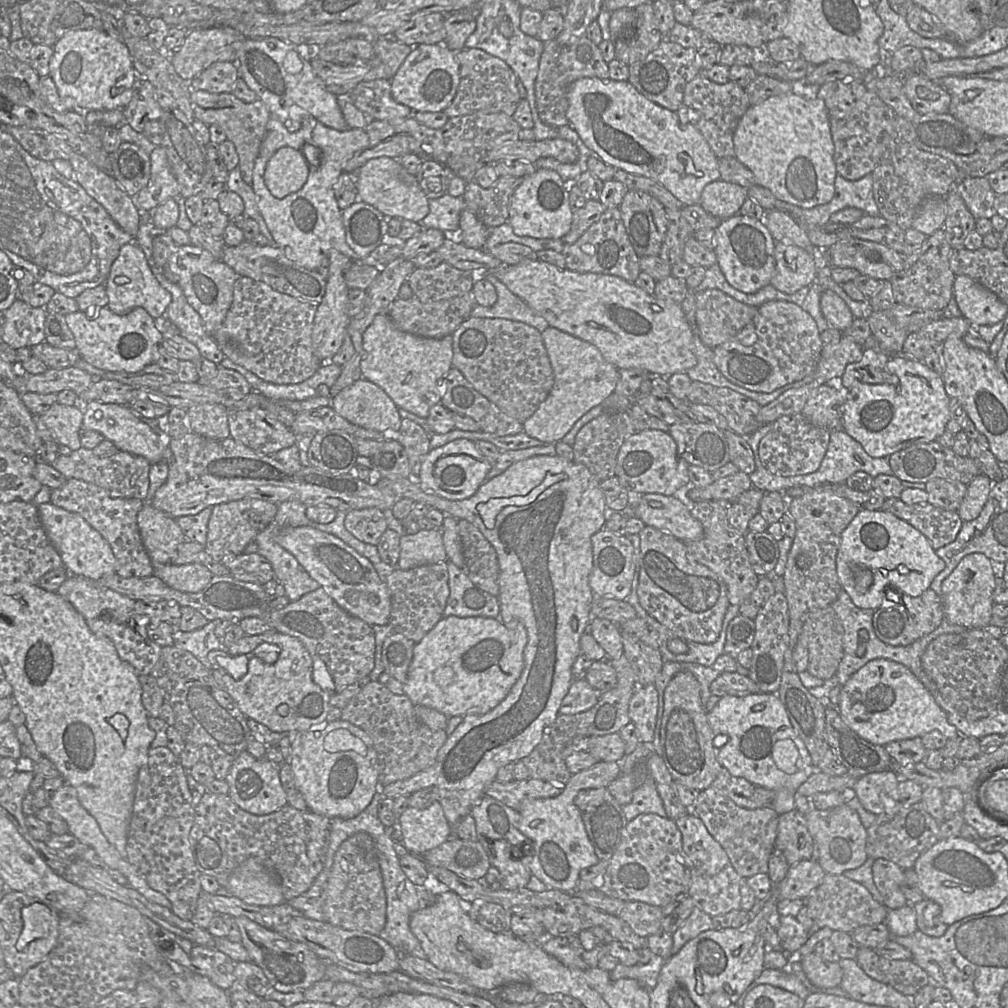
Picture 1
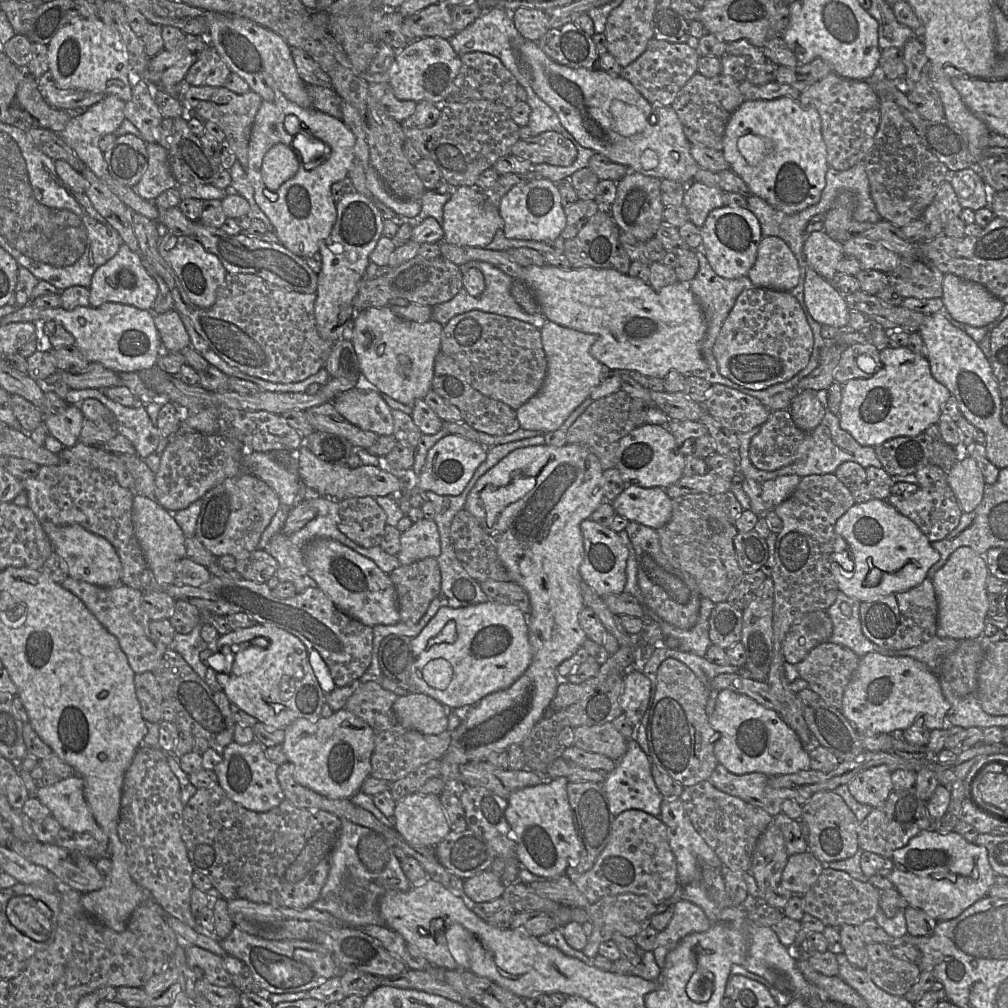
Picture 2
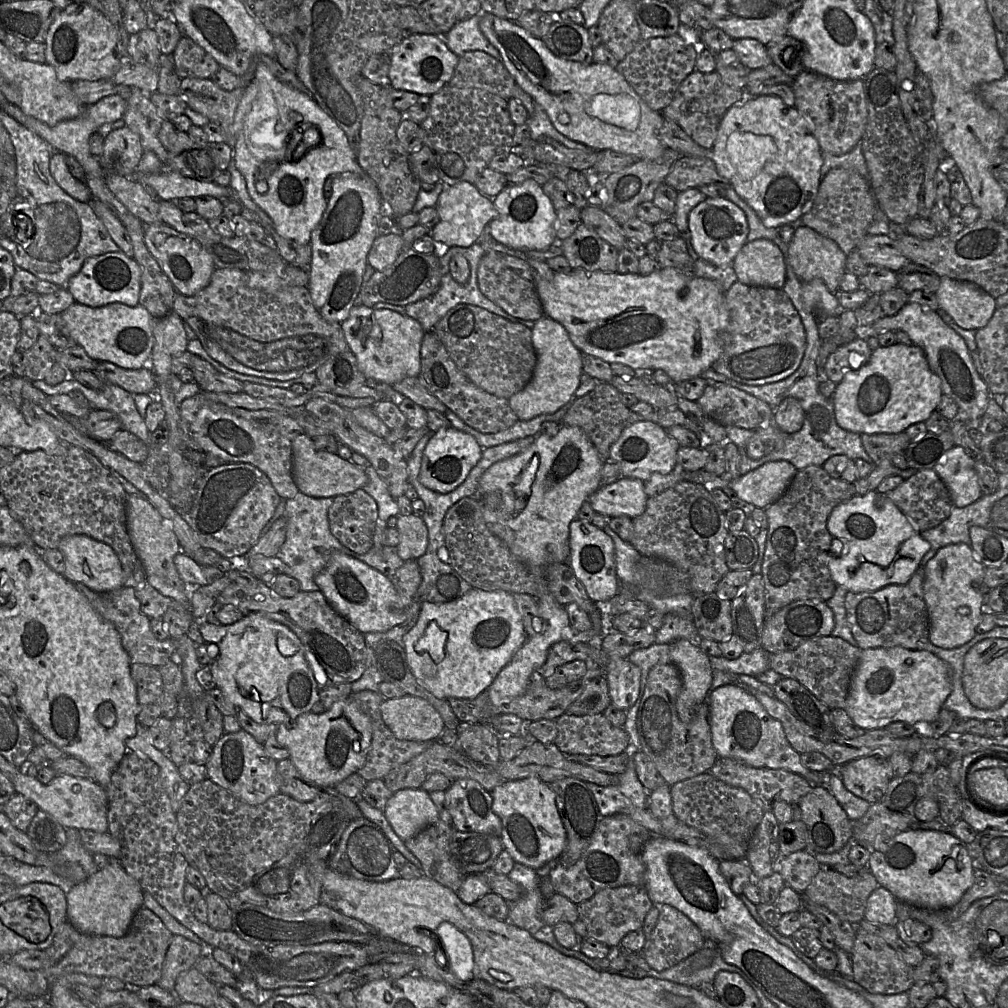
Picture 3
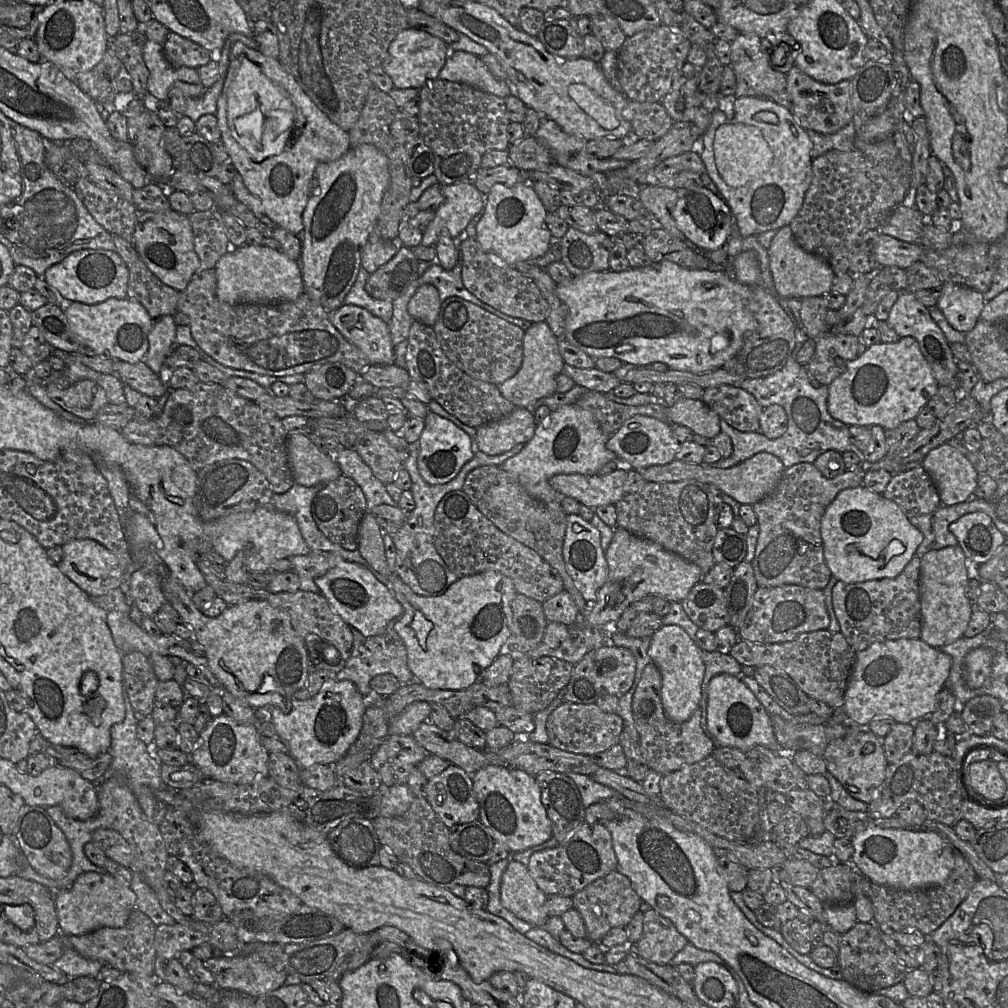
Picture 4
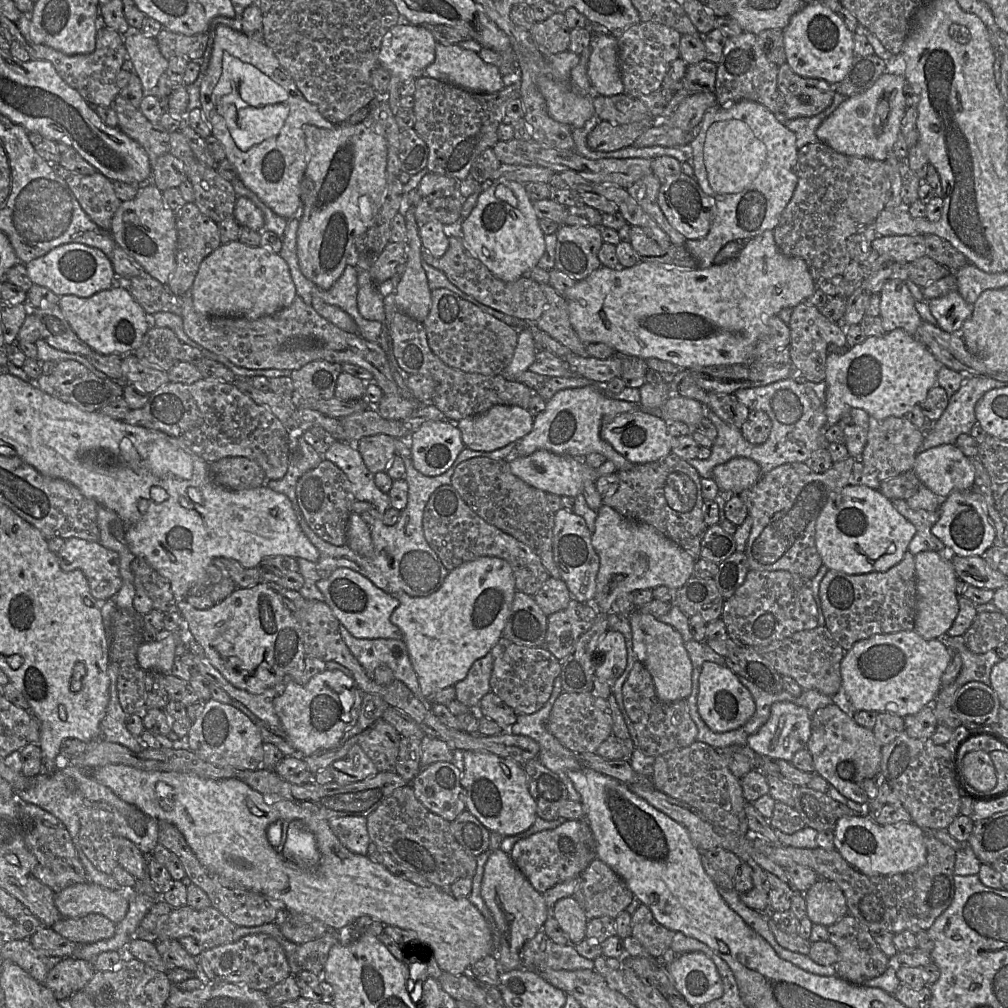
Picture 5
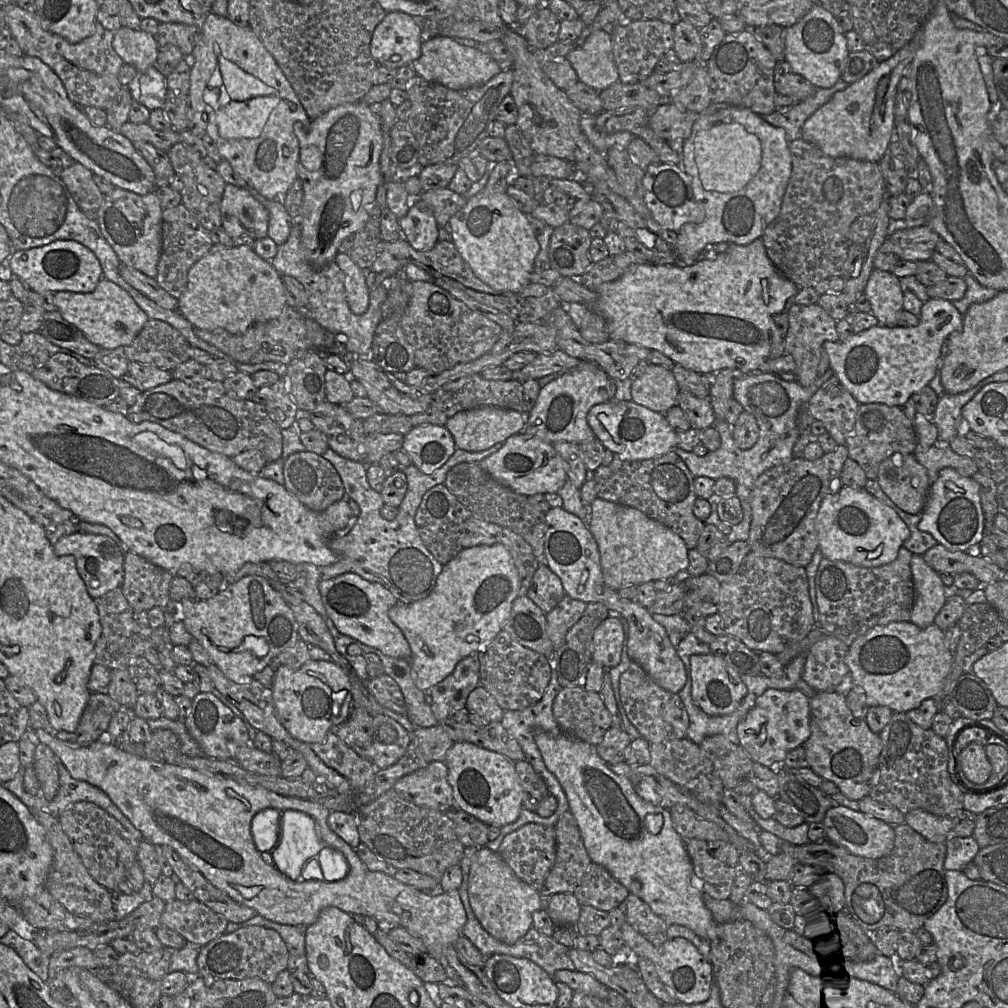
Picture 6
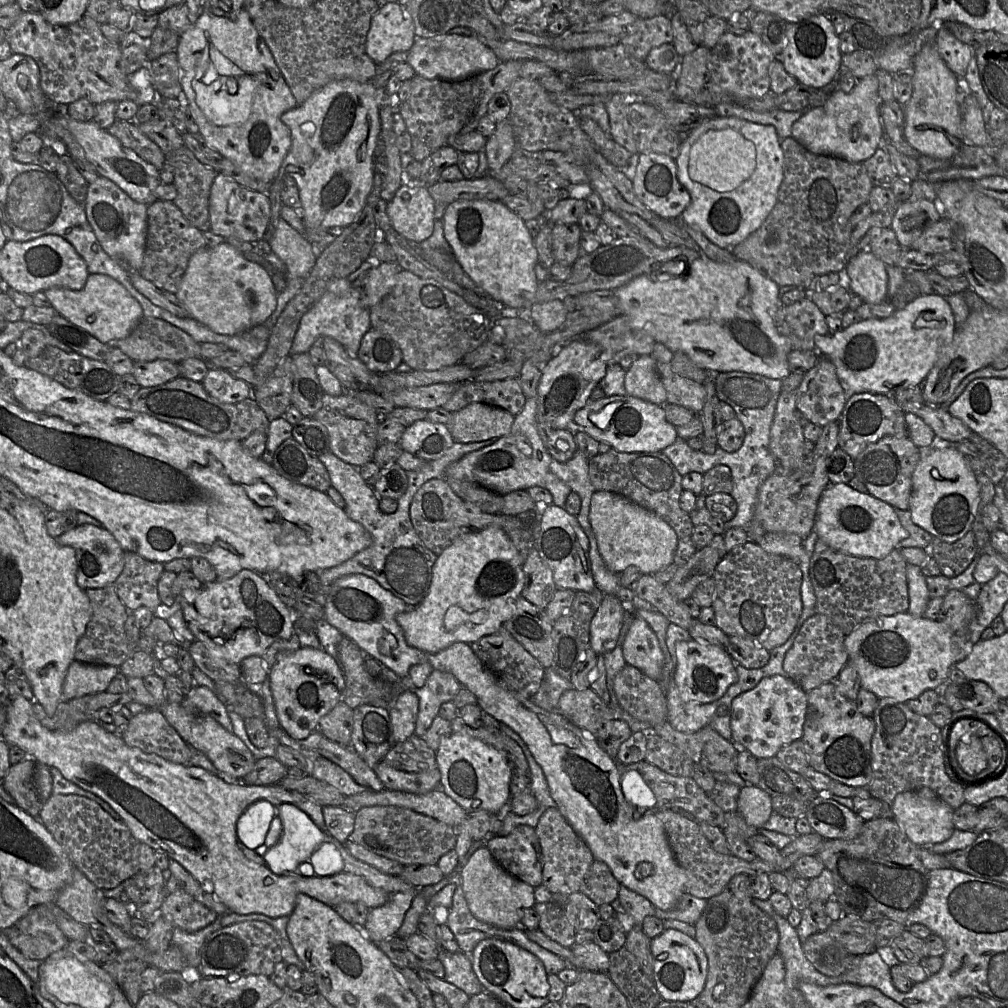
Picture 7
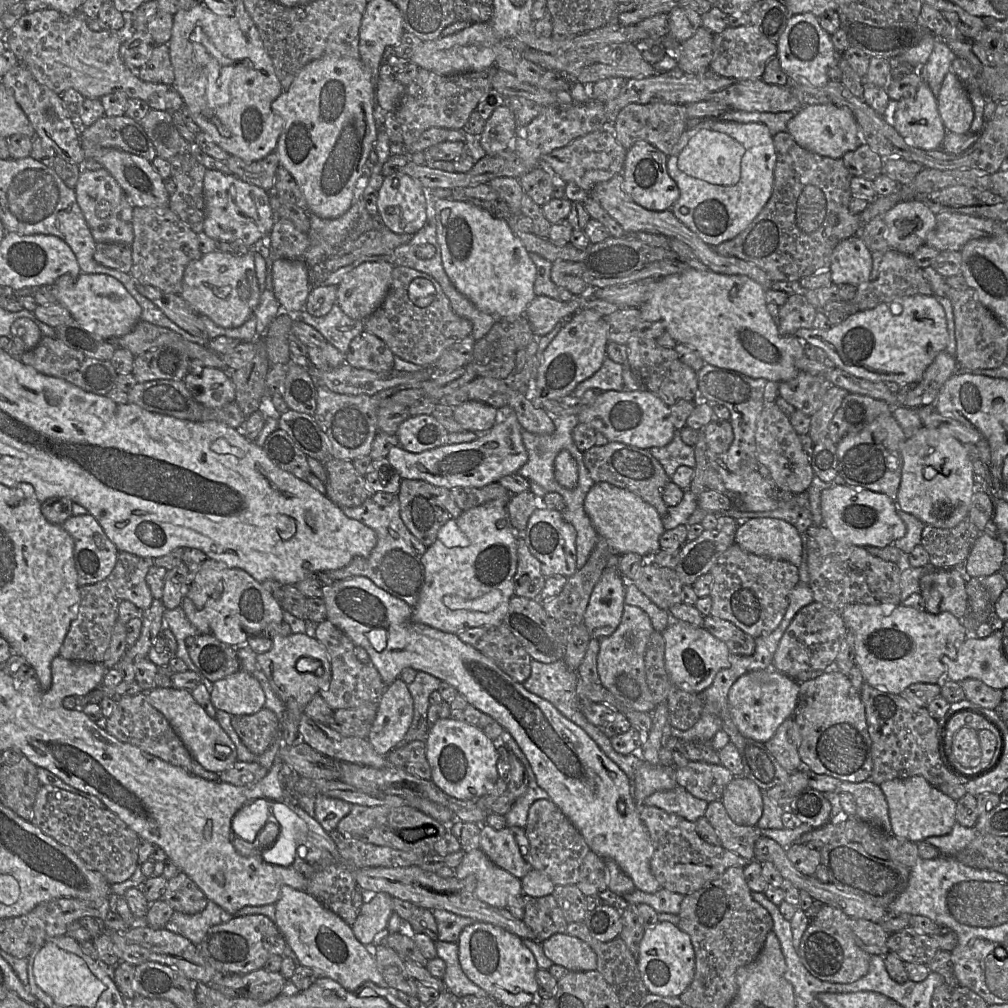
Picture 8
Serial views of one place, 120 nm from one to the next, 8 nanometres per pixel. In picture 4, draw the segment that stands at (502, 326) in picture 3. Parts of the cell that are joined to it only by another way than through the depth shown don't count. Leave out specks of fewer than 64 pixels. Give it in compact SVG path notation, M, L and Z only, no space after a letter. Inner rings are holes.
M452 296L441 302L438 318L432 327L445 355L473 378L499 386L513 377L521 368L525 331L519 326L461 297Z

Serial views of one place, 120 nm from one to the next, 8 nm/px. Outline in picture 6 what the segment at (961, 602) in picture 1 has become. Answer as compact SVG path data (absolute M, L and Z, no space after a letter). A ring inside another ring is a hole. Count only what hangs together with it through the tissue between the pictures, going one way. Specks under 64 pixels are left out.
M913 554L910 566L915 590L910 621L924 628L933 624L946 601L945 585L922 555Z

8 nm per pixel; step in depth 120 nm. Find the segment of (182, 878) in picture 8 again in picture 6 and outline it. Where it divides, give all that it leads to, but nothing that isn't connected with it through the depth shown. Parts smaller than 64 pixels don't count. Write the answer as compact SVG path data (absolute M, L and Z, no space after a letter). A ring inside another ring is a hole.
M177 898L165 904L160 924L180 934L187 942L204 946L226 933L228 920L221 914L212 911L198 900L180 901Z

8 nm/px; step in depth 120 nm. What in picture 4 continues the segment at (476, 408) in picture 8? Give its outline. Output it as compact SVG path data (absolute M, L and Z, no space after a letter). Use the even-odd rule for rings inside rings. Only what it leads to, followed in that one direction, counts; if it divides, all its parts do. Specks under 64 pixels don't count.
M516 407L510 414L476 429L474 447L488 455L509 451L534 436L535 418L527 408Z

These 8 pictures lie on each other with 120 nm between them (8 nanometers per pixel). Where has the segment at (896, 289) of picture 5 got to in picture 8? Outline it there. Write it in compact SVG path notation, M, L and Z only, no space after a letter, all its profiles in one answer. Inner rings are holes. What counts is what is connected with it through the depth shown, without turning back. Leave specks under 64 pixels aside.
M859 235L851 236L841 241L831 255L830 272L832 282L838 286L847 283L857 287L870 280L872 266L872 252L866 247Z

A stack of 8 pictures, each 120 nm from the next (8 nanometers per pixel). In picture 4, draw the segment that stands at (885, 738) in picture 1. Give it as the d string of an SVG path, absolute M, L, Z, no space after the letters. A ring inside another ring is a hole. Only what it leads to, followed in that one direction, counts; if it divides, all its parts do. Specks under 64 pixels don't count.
M919 639L875 642L856 653L846 686L843 713L850 723L867 727L873 719L892 718L910 723L928 717L935 710L937 696L946 686L951 657Z

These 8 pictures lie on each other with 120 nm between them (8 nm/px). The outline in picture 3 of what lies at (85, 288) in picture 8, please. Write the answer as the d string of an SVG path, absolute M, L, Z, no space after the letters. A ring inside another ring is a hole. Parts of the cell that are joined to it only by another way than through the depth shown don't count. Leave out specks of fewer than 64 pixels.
M114 302L101 307L74 303L61 313L69 333L87 354L98 362L111 362L127 369L150 366L155 344L155 318L140 304L134 307Z

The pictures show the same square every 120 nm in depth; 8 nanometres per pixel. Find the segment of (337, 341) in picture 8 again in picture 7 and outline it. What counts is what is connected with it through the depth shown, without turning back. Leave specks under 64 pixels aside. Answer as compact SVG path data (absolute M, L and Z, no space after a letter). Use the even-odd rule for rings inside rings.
M347 278L337 279L332 282L320 300L302 317L293 340L291 354L307 353L312 346L319 344L320 338L330 337L340 343L351 356L357 356L362 338L371 329L370 309L365 307L363 303L362 289L353 287Z

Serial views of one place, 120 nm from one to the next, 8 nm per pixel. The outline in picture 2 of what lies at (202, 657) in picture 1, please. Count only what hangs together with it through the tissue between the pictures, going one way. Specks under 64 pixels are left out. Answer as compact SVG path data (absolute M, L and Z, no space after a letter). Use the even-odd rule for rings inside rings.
M199 621L189 634L175 634L169 648L179 653L196 674L204 680L208 666L200 658L200 653L209 648L201 637L201 629L206 621Z

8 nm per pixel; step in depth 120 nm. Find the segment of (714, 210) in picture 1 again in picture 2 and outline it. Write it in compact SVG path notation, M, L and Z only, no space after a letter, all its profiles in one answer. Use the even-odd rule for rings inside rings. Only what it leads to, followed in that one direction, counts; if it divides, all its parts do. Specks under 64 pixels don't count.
M691 182L686 186L683 203L689 213L690 222L702 227L708 214L725 206L723 191L700 182Z

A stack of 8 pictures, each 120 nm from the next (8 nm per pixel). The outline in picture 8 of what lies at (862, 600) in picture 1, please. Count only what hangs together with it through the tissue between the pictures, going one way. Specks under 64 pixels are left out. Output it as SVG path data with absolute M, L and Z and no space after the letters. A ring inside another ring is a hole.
M837 484L821 493L823 525L839 541L854 546L883 548L906 534L906 525L899 517L897 504L884 493L857 486Z

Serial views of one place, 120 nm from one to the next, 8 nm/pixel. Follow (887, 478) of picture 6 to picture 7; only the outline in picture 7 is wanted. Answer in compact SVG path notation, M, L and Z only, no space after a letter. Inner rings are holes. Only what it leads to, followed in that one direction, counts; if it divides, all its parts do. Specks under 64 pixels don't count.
M885 436L870 444L854 459L855 477L867 488L867 492L894 508L909 510L912 492L912 474L920 459L920 449L906 437Z

